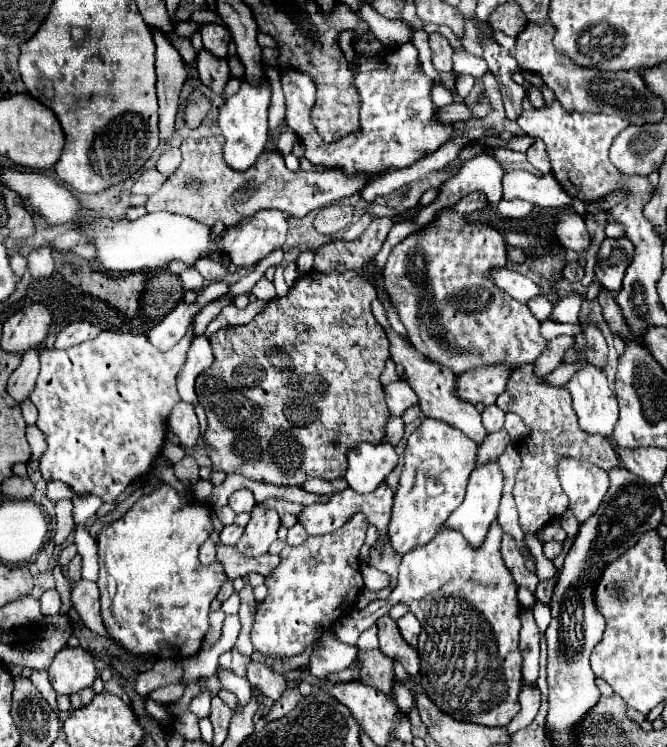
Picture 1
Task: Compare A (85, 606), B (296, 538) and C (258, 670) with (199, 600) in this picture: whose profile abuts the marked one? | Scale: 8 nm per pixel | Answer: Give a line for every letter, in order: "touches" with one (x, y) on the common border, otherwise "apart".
A: touches (100, 608)
B: apart
C: apart

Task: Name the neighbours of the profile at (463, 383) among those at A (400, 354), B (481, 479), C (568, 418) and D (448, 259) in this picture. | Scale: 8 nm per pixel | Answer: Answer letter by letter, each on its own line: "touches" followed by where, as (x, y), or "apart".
A: touches (456, 395)
B: apart
C: touches (505, 386)
D: touches (487, 364)

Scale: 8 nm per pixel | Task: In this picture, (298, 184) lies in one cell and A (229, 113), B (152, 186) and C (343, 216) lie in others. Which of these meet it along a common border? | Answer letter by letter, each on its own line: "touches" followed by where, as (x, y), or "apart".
A: touches (228, 165)
B: touches (158, 189)
C: touches (327, 205)

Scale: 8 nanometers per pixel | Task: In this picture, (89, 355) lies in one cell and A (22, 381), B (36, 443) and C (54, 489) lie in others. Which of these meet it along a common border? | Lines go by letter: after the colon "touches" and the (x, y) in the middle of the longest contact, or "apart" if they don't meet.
A: touches (38, 373)
B: touches (44, 438)
C: touches (64, 484)

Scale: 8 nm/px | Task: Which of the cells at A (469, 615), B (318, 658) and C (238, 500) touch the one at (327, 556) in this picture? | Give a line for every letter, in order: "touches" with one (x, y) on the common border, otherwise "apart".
A: touches (341, 618)
B: touches (322, 634)
C: apart

